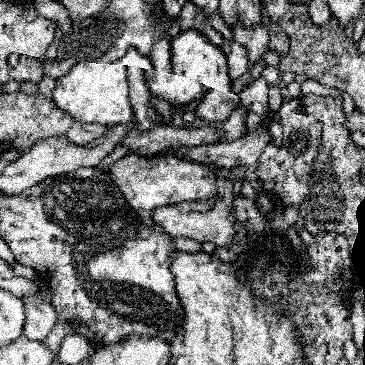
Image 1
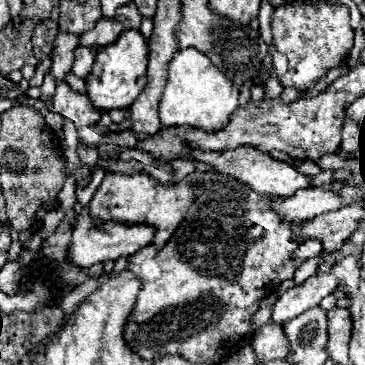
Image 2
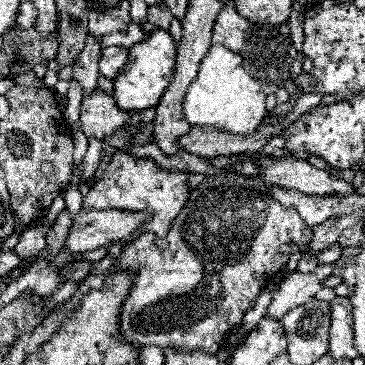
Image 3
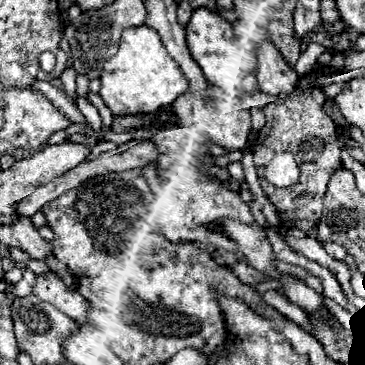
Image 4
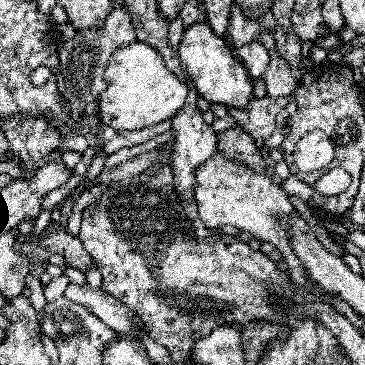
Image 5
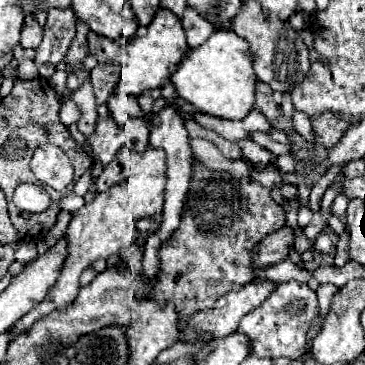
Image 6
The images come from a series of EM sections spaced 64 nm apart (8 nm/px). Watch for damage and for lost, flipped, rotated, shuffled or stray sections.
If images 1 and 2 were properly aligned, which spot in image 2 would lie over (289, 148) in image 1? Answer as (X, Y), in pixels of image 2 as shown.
(25, 165)

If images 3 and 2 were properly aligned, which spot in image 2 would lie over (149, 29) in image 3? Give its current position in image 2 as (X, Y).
(119, 31)

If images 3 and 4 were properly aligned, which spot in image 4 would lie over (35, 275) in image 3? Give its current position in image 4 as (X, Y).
(297, 278)

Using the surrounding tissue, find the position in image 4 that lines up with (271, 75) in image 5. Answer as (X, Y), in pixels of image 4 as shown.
(269, 79)

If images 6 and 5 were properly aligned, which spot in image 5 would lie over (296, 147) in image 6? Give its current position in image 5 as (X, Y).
(68, 161)

